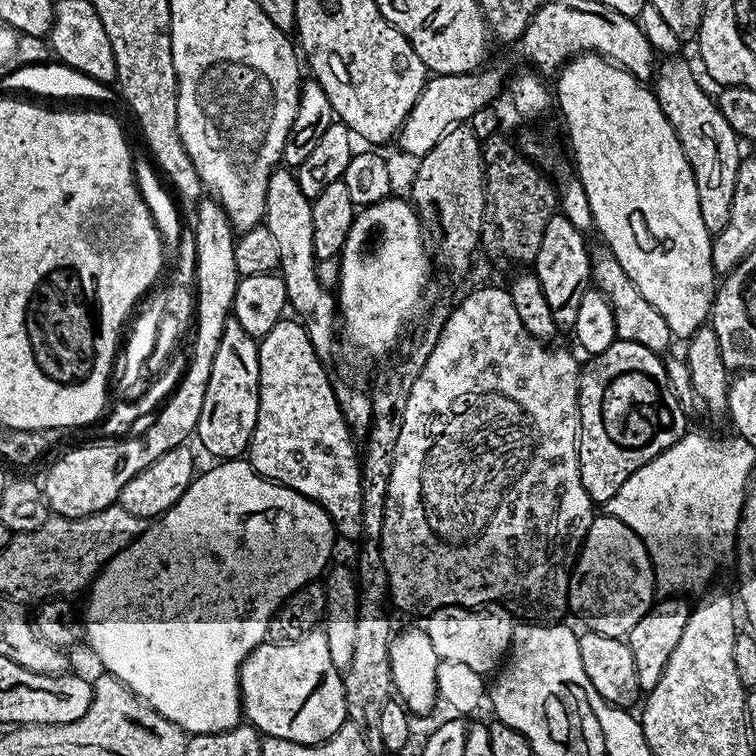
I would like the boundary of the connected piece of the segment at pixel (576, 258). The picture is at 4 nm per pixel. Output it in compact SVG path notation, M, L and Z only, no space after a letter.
M557 214L546 222L546 230L542 234L542 246L538 246L534 271L538 282L542 282L542 290L546 293L546 302L550 305L550 314L554 317L557 329L561 333L571 333L578 319L578 309L581 307L582 296L588 291L592 284L592 257L590 255L590 244L586 240L585 233L579 232L577 227L563 214Z

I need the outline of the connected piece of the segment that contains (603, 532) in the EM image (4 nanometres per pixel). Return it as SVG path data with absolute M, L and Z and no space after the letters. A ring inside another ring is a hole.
M607 514L593 515L590 522L590 530L584 539L584 545L580 548L580 555L576 558L576 564L572 567L572 577L568 587L568 607L574 613L585 616L588 619L587 627L598 634L606 634L610 638L627 637L634 626L646 615L648 609L654 604L654 569L652 557L648 554L648 548L644 545L644 539L626 522Z

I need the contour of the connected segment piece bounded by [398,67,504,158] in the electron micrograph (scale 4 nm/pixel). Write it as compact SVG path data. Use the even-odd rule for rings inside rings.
M487 68L449 76L433 75L425 83L418 102L414 102L406 122L398 133L400 148L406 155L413 158L424 156L430 150L434 150L434 142L438 142L442 134L449 132L453 126L471 121L472 116L478 114L478 110L493 103L492 99L499 94L500 87L504 84L504 76L496 68Z

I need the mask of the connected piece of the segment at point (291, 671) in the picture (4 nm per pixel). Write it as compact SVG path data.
M317 630L294 642L259 644L240 667L240 702L247 723L264 736L289 740L295 744L320 744L328 740L348 720L341 669L330 658L326 634Z

